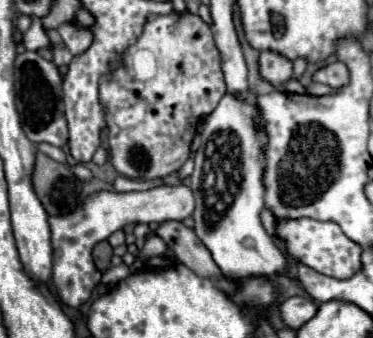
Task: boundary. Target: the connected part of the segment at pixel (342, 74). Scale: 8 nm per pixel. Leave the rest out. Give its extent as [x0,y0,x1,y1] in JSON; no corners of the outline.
[314,62,350,88]

